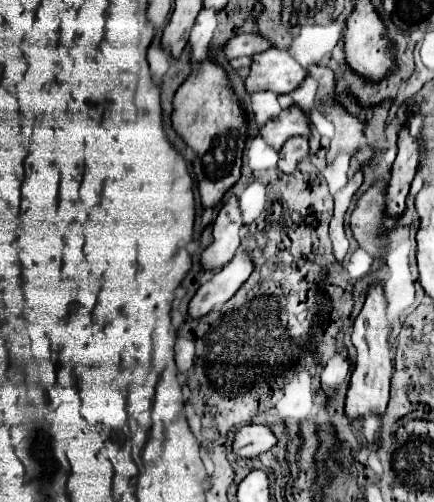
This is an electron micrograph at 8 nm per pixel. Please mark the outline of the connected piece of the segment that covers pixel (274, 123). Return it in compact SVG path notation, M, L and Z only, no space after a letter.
M297 107L285 109L281 111L277 117L269 119L261 129L259 135L273 147L273 149L281 149L281 145L293 137L293 135L303 135L307 137L311 129L311 119L309 113L303 113Z

